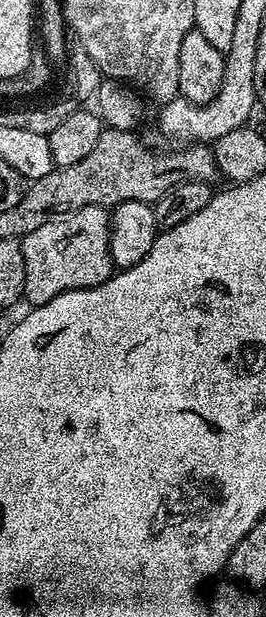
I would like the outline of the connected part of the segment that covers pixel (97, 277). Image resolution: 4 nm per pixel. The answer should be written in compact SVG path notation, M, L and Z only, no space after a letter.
M100 204L59 214L23 236L20 243L24 254L24 300L30 306L46 304L65 292L100 286L115 271L110 257L110 212Z

